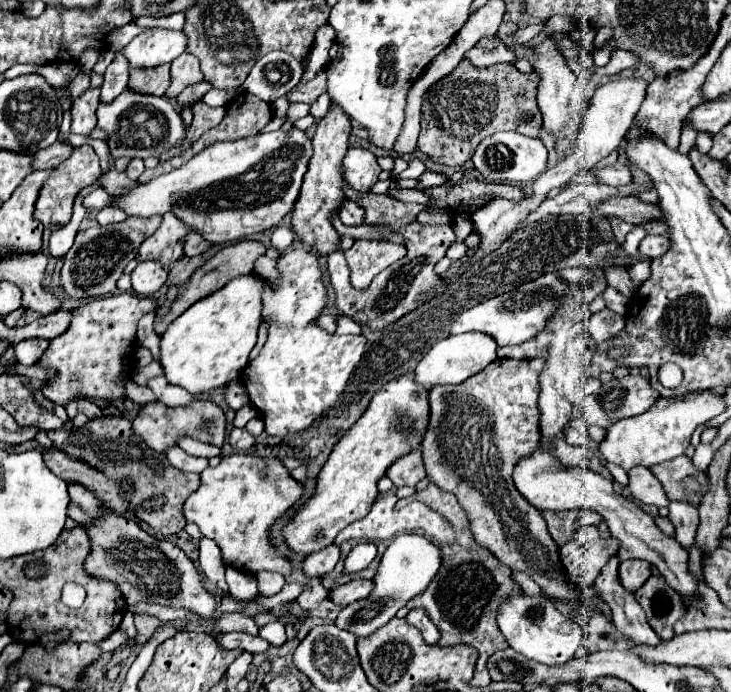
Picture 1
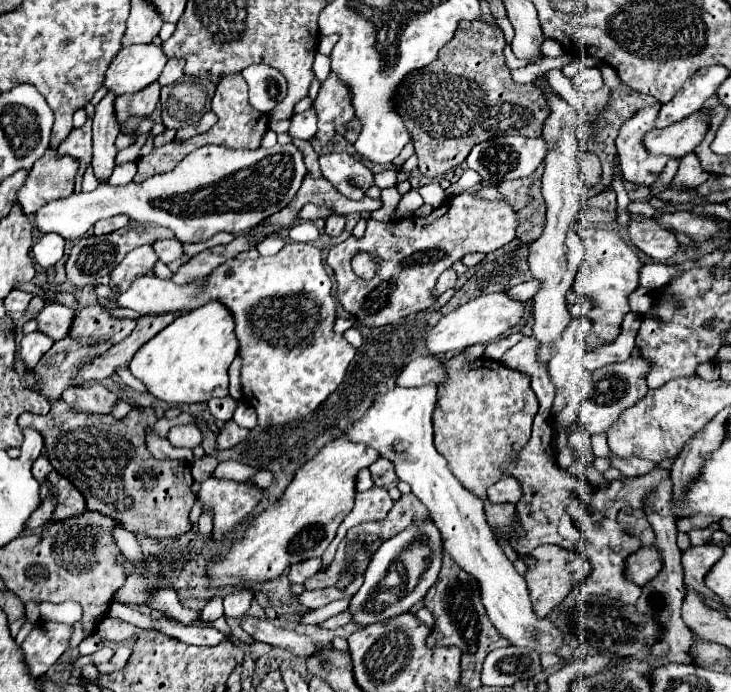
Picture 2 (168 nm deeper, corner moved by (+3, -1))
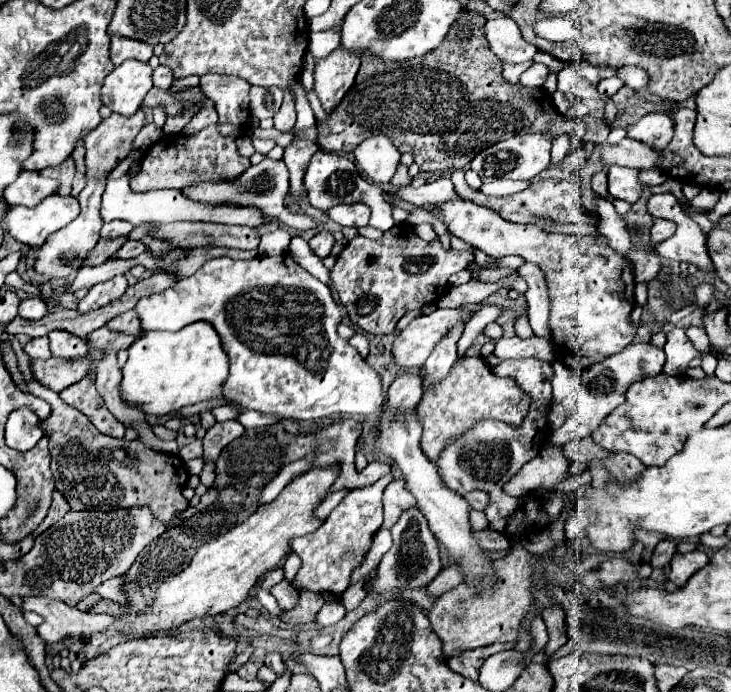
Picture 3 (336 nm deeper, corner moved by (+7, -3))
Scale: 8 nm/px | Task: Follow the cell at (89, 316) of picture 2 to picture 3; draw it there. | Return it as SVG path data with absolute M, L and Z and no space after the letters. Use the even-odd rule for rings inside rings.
M129 310L129 312L117 316L107 328L115 330L115 332L125 332L125 334L139 334L141 332L141 322L139 322L137 312Z

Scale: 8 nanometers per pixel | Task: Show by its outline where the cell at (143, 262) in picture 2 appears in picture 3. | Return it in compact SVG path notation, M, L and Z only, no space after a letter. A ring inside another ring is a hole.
M115 276L107 282L101 282L101 284L95 284L85 298L79 300L77 304L77 312L85 314L85 312L91 312L91 310L97 310L97 308L103 308L107 306L109 302L121 298L127 290L127 280L125 276Z

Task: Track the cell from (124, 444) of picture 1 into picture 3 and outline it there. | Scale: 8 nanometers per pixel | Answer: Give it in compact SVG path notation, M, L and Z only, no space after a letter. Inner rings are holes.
M5 334L1 342L11 342L13 350L19 358L19 370L27 380L29 392L47 400L51 404L51 416L43 420L43 428L51 432L49 450L51 450L51 470L55 478L55 488L65 496L71 510L121 510L133 506L149 506L153 516L161 522L171 522L177 514L181 514L189 502L181 494L181 484L187 482L187 466L183 460L171 454L153 452L145 448L141 442L129 442L125 438L115 440L111 436L101 434L91 420L79 410L65 404L57 392L43 388L33 380L29 370L29 356L21 348L19 340L11 334Z

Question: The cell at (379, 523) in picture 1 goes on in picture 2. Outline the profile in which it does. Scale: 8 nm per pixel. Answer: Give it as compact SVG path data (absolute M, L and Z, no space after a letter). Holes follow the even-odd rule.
M375 486L375 488L367 490L367 492L359 492L355 496L355 508L341 522L335 540L329 544L329 548L321 556L323 558L323 566L327 566L333 560L337 544L345 538L349 528L353 528L357 524L363 524L363 522L381 522L381 520L385 520L389 510L391 510L391 506L393 506L393 500L391 500L391 496L389 496L389 492L385 488Z

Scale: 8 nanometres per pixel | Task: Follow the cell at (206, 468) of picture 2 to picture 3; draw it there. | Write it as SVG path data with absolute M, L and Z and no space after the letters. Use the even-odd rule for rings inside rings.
M229 420L229 422L217 422L215 426L211 426L203 438L203 448L205 460L217 460L219 452L233 442L235 438L239 438L245 432L245 428L237 422L237 420Z

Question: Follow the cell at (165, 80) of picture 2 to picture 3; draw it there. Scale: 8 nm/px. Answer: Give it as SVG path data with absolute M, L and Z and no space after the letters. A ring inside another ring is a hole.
M157 66L153 70L153 86L155 88L167 90L171 86L171 82L173 82L173 74L171 74L171 70L167 66Z

